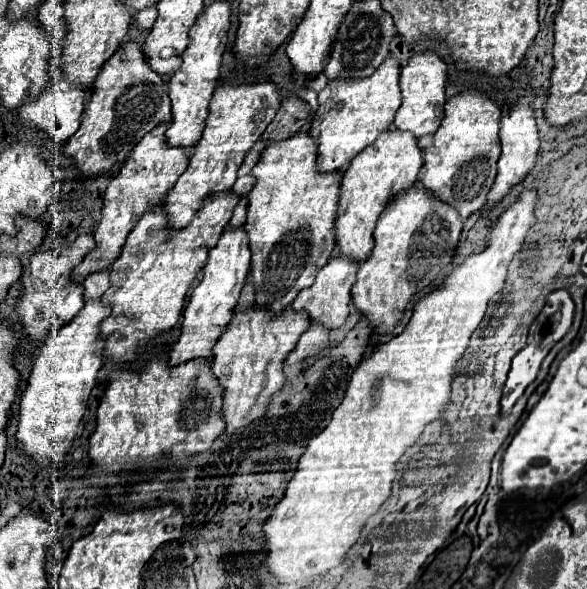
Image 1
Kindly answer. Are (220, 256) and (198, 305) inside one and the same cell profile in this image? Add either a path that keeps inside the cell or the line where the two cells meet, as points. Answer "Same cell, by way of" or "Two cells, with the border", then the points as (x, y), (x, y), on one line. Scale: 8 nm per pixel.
Same cell, by way of (222, 265), (208, 300), (197, 303)

